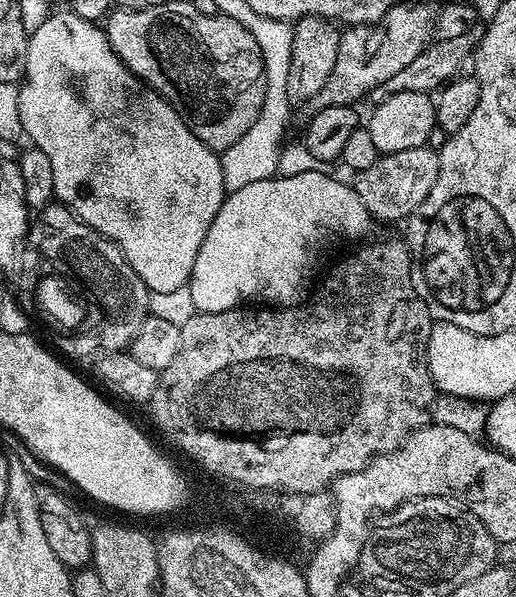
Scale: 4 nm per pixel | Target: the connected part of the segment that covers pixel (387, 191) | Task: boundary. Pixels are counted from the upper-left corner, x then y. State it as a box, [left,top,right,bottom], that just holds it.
[352,145,440,221]

